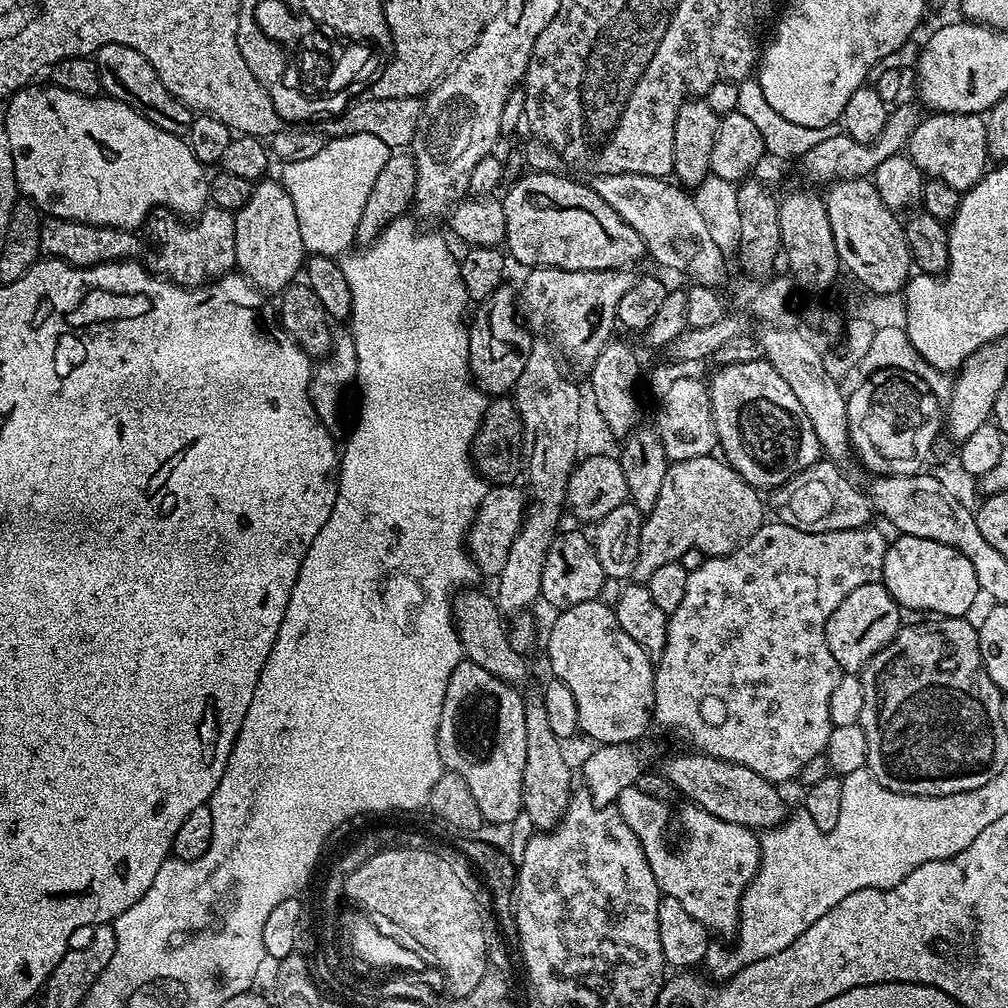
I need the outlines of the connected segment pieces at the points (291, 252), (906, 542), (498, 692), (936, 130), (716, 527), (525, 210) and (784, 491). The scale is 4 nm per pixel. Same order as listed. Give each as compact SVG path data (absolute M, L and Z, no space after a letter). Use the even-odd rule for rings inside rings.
M265 178L255 185L250 198L237 208L236 218L236 268L239 275L245 276L261 293L279 294L301 275L306 253L302 242L302 230L298 230L298 214L294 210L294 198L276 178Z
M897 535L889 543L884 563L884 578L882 583L894 597L901 609L912 612L936 612L940 618L964 618L969 615L976 596L981 595L978 577L974 574L974 566L966 554L958 554L950 546L942 546L942 542L930 542L930 538L914 538L913 536Z
M461 659L446 686L438 726L438 750L445 769L466 778L466 786L470 786L470 794L474 794L474 802L478 802L478 810L482 810L482 818L489 825L512 824L521 819L524 811L522 774L526 770L526 714L523 695L513 685L499 680L490 674L490 670L482 670L482 666L471 660Z
M932 112L925 115L920 125L910 134L906 155L920 167L925 177L946 182L946 186L958 190L961 194L968 192L990 168L985 117L980 114L958 114L957 112Z
M713 454L710 456L699 456L698 458L690 458L689 460L677 460L669 463L668 472L665 475L665 481L662 482L661 493L658 494L658 500L654 504L654 508L647 512L644 516L644 525L642 526L642 534L638 542L638 562L634 566L631 574L631 579L636 582L647 582L650 574L654 574L654 570L660 569L664 564L675 564L682 558L682 554L691 548L697 548L704 552L705 557L711 558L714 556L728 556L734 549L745 544L750 537L760 528L761 524L765 523L764 508L766 512L766 504L760 501L761 493L757 489L751 488L744 479L728 465L719 455Z
M528 172L527 175L518 179L508 190L505 196L502 196L501 204L503 206L503 214L506 215L506 236L505 245L509 255L520 264L526 266L525 268L533 267L550 267L550 268L562 268L569 269L572 272L580 272L586 270L604 270L604 269L614 269L622 270L631 267L632 263L638 261L641 257L644 258L646 254L646 249L644 243L642 242L641 235L638 234L632 226L627 226L626 222L622 218L618 217L613 209L606 202L602 201L602 198L598 197L595 190L592 189L591 185L587 183L580 184L574 180L570 180L564 177L561 173L550 173L550 172ZM568 245L570 249L573 250L572 255L565 254L564 246Z
M819 460L812 464L804 471L800 471L798 475L792 480L788 480L783 486L775 488L771 491L770 496L772 496L772 504L770 500L770 508L772 508L777 516L777 521L784 525L794 526L795 529L800 529L803 532L808 533L826 533L826 532L837 532L838 530L852 530L867 527L871 523L871 516L874 516L874 509L871 505L871 501L868 499L867 495L860 489L860 491L842 474L841 468L835 461L829 460Z

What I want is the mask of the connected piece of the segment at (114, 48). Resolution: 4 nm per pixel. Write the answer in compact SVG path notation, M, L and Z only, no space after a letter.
M107 44L94 53L94 59L100 75L100 87L111 99L130 106L138 114L154 122L154 126L175 136L187 137L192 125L193 109L188 108L174 94L170 94L166 86L162 86L162 78L158 78L154 66L150 66L150 62L146 62L146 58L138 54L138 50L125 44Z

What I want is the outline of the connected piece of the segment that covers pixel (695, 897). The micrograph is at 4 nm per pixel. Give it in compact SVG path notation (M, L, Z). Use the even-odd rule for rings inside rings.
M635 786L622 790L614 807L642 842L646 862L650 862L650 870L654 870L661 893L678 898L678 902L682 902L688 913L698 918L709 933L735 937L740 926L740 899L760 865L757 833L751 828L742 828L736 834L740 836L671 836L668 827L673 826L674 816L662 816L658 801L642 794Z

